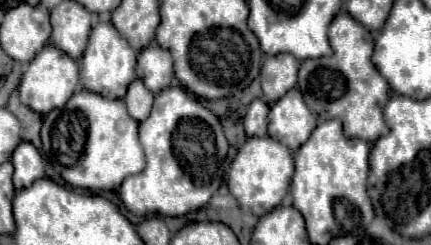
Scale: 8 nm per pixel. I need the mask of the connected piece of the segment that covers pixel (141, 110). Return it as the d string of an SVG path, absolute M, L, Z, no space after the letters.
M134 79L134 83L130 83L128 93L124 97L124 103L126 103L130 115L136 121L144 121L152 111L152 101L154 101L154 95L150 91L146 91L146 87L140 79Z

